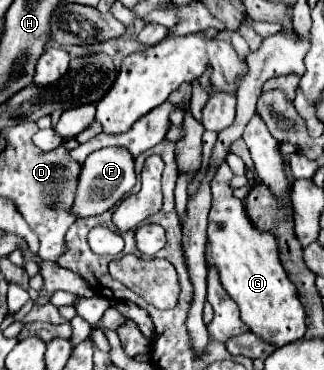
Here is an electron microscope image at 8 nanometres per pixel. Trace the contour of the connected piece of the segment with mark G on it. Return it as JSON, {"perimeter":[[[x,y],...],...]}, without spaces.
{"perimeter":[[[222,161],[210,181],[212,207],[208,215],[206,263],[208,269],[218,271],[224,291],[240,307],[240,317],[250,327],[250,331],[260,335],[264,341],[282,347],[304,337],[304,307],[298,301],[294,283],[288,279],[288,273],[282,267],[276,237],[252,223],[244,201],[234,197],[234,189],[230,187],[232,177],[232,169],[226,161]]]}

